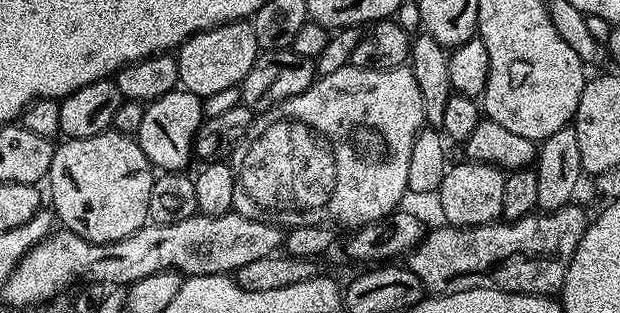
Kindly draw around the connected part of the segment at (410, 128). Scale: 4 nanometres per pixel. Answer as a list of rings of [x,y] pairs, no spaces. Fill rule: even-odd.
[[[341,67],[335,73],[314,78],[303,93],[291,97],[282,103],[276,103],[270,111],[260,112],[254,118],[247,138],[240,144],[241,156],[235,162],[235,197],[233,210],[243,217],[251,217],[255,221],[275,223],[282,229],[294,227],[310,227],[316,223],[340,225],[342,228],[356,229],[365,227],[385,219],[402,206],[401,198],[407,195],[407,168],[411,162],[411,145],[415,145],[415,137],[426,126],[423,113],[423,97],[419,94],[419,81],[415,81],[410,67],[396,67],[395,69],[359,69],[358,67]]]

